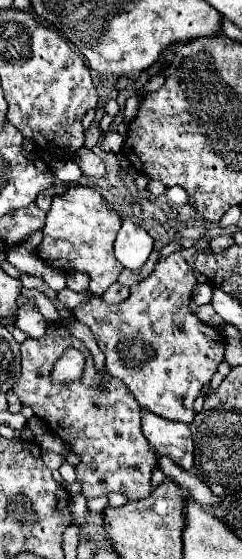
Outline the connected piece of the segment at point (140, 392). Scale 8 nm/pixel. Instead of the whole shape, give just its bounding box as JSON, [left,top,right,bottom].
[73,252,225,424]

